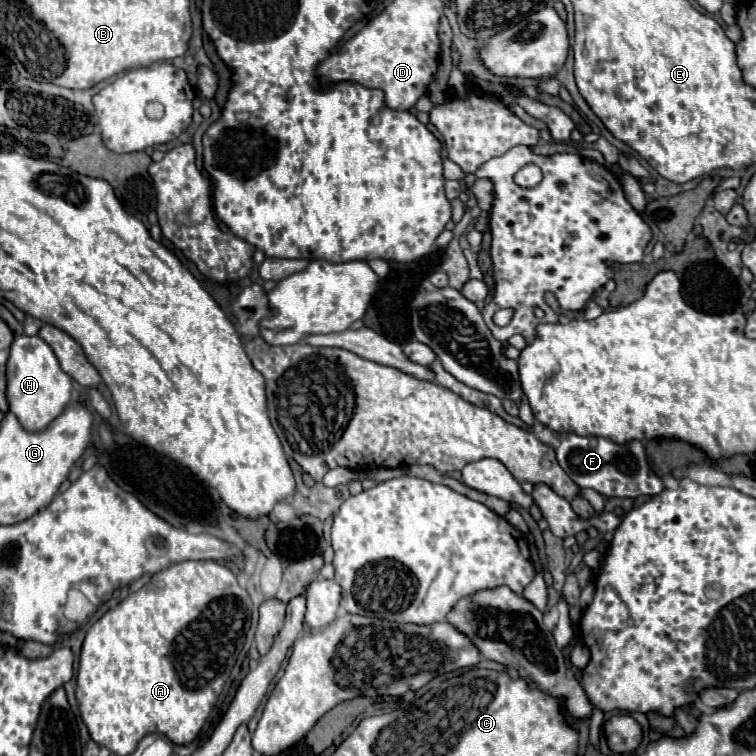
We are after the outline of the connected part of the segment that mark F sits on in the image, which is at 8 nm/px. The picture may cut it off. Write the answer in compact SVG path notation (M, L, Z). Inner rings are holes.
M569 433L557 449L557 461L579 487L591 487L605 497L635 499L639 495L657 495L663 491L661 479L649 469L645 447L635 439L625 445L617 445L603 437L581 437Z

